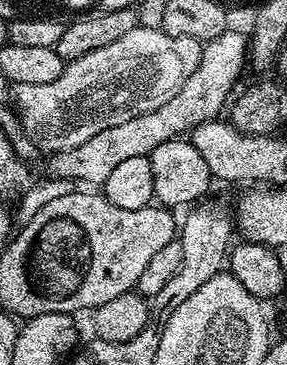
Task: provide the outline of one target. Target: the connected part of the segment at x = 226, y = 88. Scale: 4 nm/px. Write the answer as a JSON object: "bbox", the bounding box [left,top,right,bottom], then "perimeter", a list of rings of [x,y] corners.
{"bbox":[47,28,248,186],"perimeter":[[[227,28],[216,39],[209,40],[203,45],[200,64],[196,66],[196,71],[188,76],[188,81],[180,88],[180,92],[172,96],[172,100],[168,100],[153,112],[145,113],[144,116],[136,116],[135,119],[125,121],[123,124],[104,128],[74,149],[55,151],[47,157],[49,158],[48,170],[51,173],[49,175],[56,180],[69,182],[80,180],[90,183],[87,184],[90,186],[100,186],[106,182],[109,173],[121,161],[135,156],[149,157],[157,145],[166,143],[170,139],[183,137],[198,125],[217,119],[221,115],[220,110],[225,109],[231,97],[230,92],[243,68],[246,68],[248,57],[247,35],[234,28]]]}

